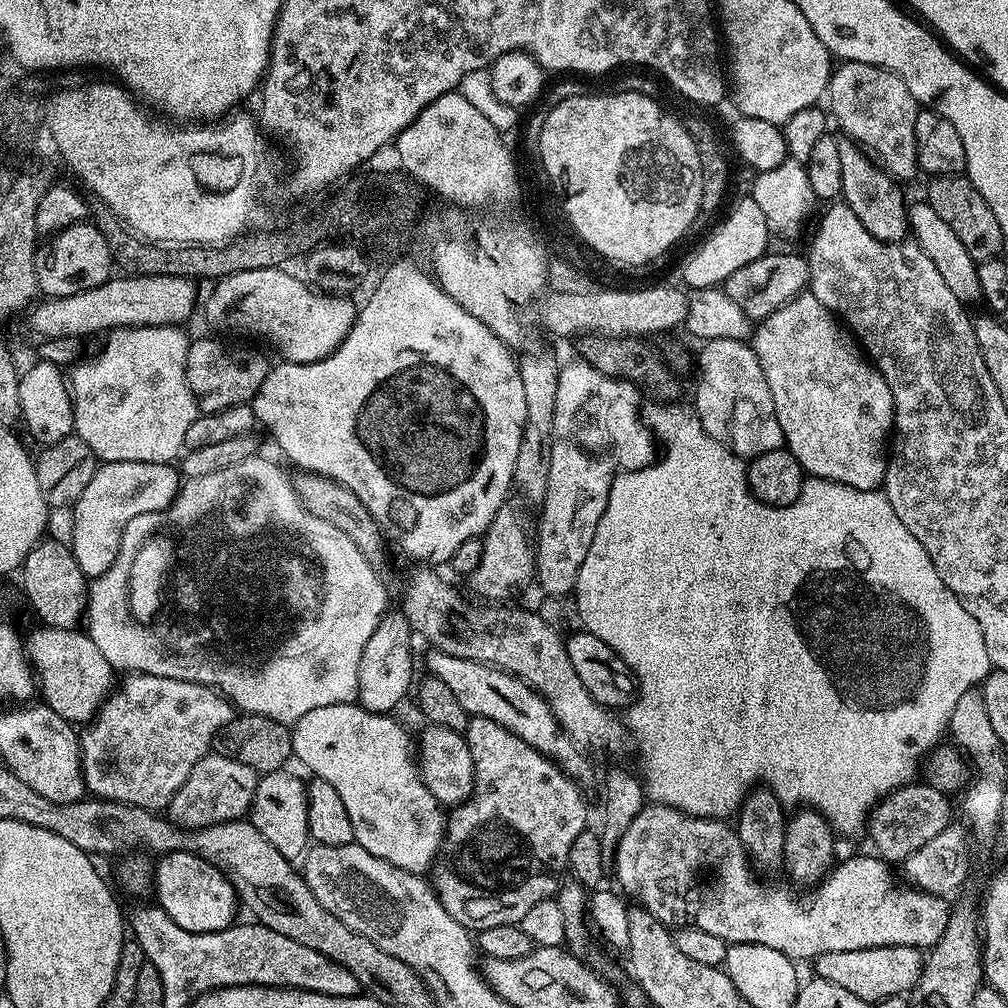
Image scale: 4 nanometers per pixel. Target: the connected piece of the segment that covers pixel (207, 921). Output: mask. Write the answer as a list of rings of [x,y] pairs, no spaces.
[[[168,852],[155,862],[155,903],[166,914],[170,914],[170,918],[178,922],[182,930],[220,932],[224,928],[232,927],[237,919],[238,897],[224,873],[210,866],[210,862],[206,862],[195,852]]]

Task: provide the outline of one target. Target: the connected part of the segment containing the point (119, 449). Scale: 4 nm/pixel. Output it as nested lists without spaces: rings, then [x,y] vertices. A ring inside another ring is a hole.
[[[175,324],[113,328],[103,337],[104,345],[97,356],[71,365],[67,382],[72,394],[74,432],[86,442],[86,446],[90,446],[97,461],[172,464],[185,451],[186,430],[190,430],[190,422],[196,420],[198,409],[186,382],[190,336],[184,330]]]

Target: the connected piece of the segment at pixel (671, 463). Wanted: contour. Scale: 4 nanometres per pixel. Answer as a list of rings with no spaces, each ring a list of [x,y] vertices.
[[[652,402],[649,405],[649,408],[647,405],[643,409],[642,419],[654,434],[655,439],[662,445],[662,455],[655,462],[647,464],[645,468],[635,468],[633,472],[623,471],[614,478],[610,486],[610,498],[606,502],[606,510],[596,527],[594,542],[590,542],[590,551],[586,553],[586,559],[578,570],[578,582],[574,589],[574,599],[586,631],[602,638],[602,642],[606,642],[606,646],[610,646],[610,650],[614,650],[614,654],[618,654],[618,658],[622,658],[622,662],[626,662],[626,666],[630,666],[630,670],[635,675],[638,691],[635,700],[626,709],[626,728],[631,739],[632,736],[636,739],[636,748],[640,751],[640,768],[644,771],[644,776],[642,775],[644,791],[653,801],[677,808],[679,812],[684,812],[688,816],[701,816],[707,820],[724,820],[735,817],[739,813],[745,796],[753,788],[763,786],[770,789],[785,806],[796,804],[792,806],[807,806],[816,809],[828,819],[828,823],[837,833],[845,832],[848,836],[854,835],[855,832],[863,833],[874,805],[884,796],[889,796],[895,788],[911,784],[917,779],[922,761],[941,743],[940,735],[942,737],[945,735],[948,719],[950,714],[954,714],[954,706],[958,703],[958,698],[962,698],[962,694],[966,694],[971,688],[983,684],[984,679],[987,678],[990,665],[982,630],[976,619],[962,606],[962,602],[958,602],[958,598],[949,590],[946,582],[942,582],[922,542],[918,542],[918,538],[914,538],[914,534],[910,534],[910,530],[902,526],[902,518],[894,514],[894,506],[890,506],[883,491],[860,492],[857,488],[841,487],[839,489],[840,512],[820,512],[824,508],[824,496],[820,492],[811,492],[811,490],[803,493],[803,503],[799,506],[772,508],[769,504],[763,504],[758,498],[754,498],[754,494],[748,488],[745,461],[724,447],[722,442],[712,438],[703,429],[702,422],[691,407],[683,408],[683,403],[680,402]]]

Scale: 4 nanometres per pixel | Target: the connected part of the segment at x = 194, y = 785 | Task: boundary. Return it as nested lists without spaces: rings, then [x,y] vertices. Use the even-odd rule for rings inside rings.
[[[209,754],[198,761],[194,770],[190,770],[190,778],[178,786],[166,809],[167,819],[177,828],[206,828],[245,819],[251,813],[256,787],[258,774],[253,768],[242,766],[242,762],[234,762],[234,758]]]

